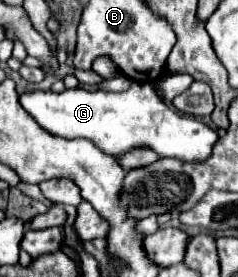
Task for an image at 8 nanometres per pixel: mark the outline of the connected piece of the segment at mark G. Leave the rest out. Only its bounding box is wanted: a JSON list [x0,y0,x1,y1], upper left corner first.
[19,81,219,163]

